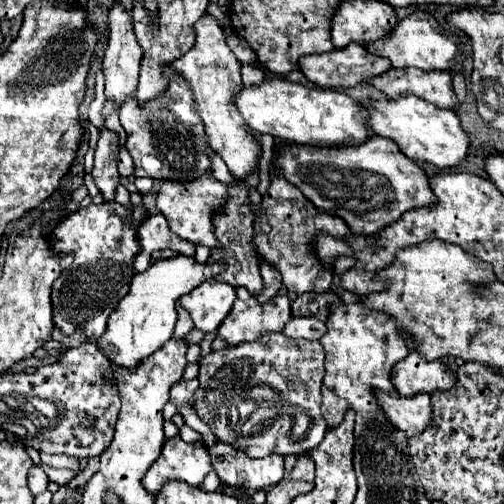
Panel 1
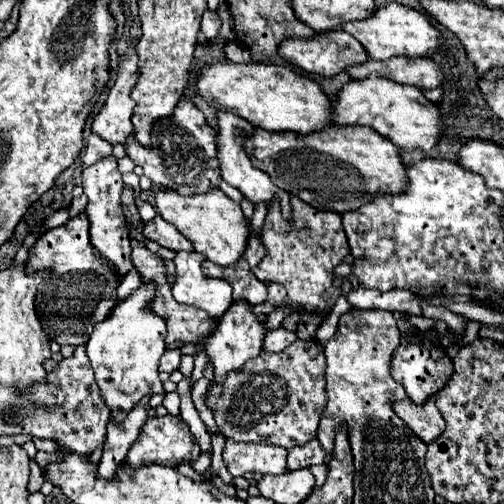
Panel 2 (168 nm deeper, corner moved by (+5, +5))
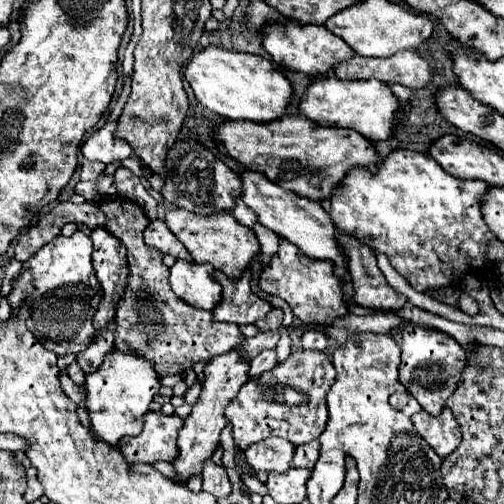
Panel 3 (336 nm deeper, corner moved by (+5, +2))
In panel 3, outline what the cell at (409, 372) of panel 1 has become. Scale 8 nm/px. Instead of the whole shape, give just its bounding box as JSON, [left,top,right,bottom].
[394,323,468,415]

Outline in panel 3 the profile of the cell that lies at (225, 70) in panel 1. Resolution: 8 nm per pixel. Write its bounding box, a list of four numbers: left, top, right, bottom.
[242,171,346,265]

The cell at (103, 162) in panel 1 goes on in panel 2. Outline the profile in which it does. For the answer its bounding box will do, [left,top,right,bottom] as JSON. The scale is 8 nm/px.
[82,156,132,276]

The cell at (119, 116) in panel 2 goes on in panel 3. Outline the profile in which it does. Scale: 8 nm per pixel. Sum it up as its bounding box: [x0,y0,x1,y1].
[82,123,132,165]

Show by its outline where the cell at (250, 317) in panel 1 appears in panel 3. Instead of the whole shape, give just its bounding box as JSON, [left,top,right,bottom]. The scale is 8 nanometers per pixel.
[172,349,248,483]

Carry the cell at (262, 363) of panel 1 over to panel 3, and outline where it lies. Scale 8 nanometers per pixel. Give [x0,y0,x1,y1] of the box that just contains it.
[226,349,336,449]

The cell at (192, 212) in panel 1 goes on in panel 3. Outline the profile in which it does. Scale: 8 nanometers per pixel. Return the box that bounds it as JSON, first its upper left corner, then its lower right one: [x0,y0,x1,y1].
[166,209,260,281]

